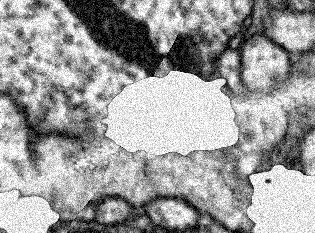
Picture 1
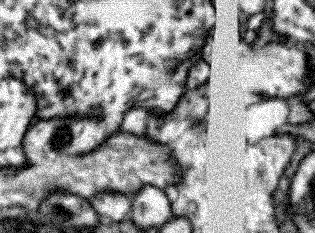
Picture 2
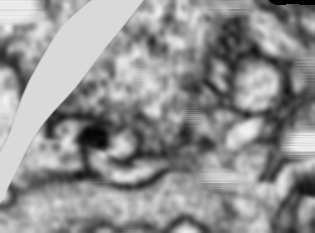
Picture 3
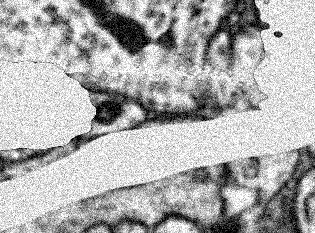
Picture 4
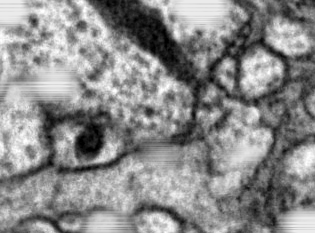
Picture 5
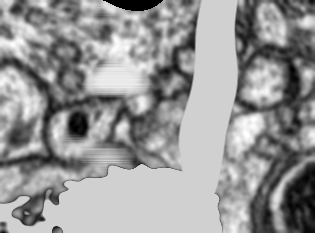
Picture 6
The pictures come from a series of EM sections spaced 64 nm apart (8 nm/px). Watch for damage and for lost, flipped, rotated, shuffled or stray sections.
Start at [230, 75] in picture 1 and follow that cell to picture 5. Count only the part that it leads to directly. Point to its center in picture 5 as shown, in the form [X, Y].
[226, 73]

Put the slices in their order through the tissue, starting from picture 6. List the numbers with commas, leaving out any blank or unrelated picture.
6, 2, 3, 4, 5, 1

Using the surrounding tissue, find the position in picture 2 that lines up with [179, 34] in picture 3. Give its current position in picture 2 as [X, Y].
[162, 41]

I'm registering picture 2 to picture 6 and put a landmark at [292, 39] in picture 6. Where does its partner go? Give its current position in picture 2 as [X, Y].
[310, 29]

